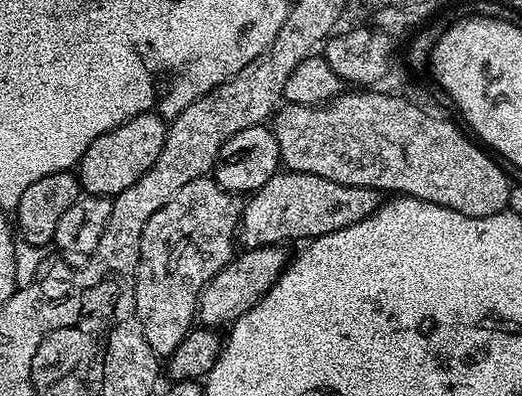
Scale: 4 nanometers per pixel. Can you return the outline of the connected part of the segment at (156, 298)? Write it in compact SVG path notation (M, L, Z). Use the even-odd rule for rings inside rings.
M208 175L195 178L183 186L151 218L147 218L147 226L143 226L143 238L139 242L139 266L137 267L137 281L135 282L135 310L139 318L139 326L143 326L143 338L147 338L147 346L159 358L168 358L187 338L187 334L195 326L197 320L197 303L201 292L219 274L219 270L226 268L230 260L234 259L233 242L238 235L238 224L241 222L243 200L240 195L224 192L217 185L217 181Z

